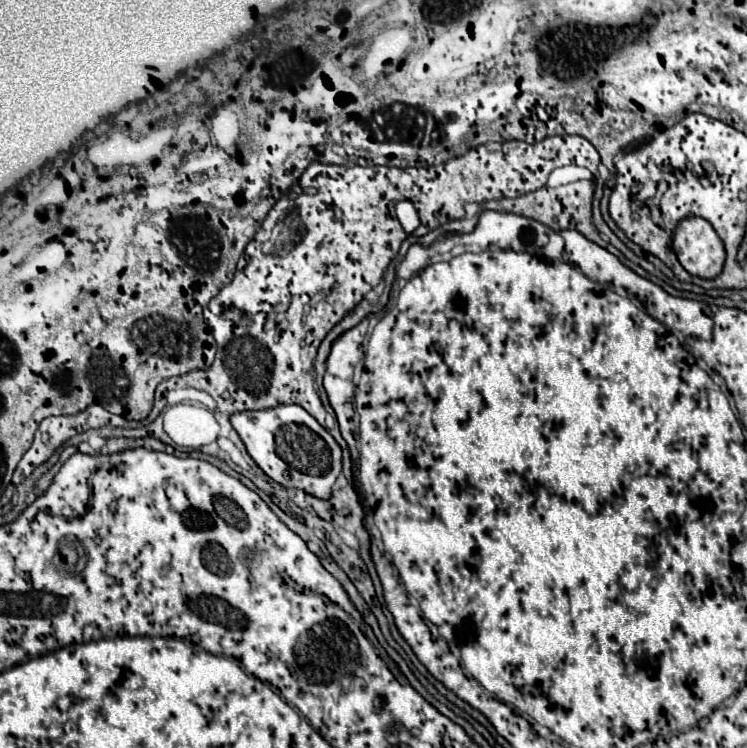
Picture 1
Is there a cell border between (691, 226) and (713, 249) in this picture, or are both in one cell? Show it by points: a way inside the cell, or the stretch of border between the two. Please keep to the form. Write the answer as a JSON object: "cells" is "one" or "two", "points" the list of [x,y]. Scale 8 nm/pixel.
{"cells":"one","points":[[706,226]]}

